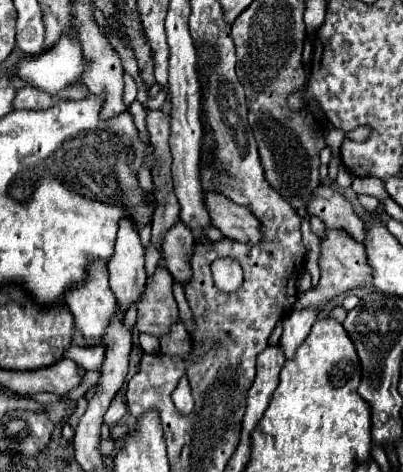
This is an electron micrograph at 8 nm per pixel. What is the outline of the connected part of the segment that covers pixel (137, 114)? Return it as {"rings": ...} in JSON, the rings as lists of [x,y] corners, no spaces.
{"rings":[[[136,100],[131,104],[131,108],[129,107],[129,111],[134,117],[134,122],[140,134],[140,139],[144,143],[148,143],[149,135],[146,127],[146,113],[149,111],[149,109],[141,102]]]}

